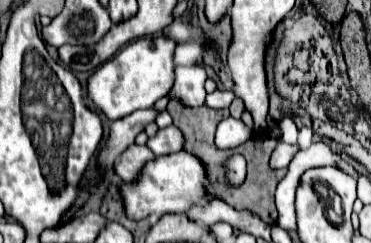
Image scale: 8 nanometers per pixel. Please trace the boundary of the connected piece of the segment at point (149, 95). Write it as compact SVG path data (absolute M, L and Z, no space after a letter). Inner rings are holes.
M164 35L142 37L128 43L116 57L106 61L88 79L88 99L108 119L116 121L138 109L154 107L154 103L168 95L174 87L174 49L176 41Z

